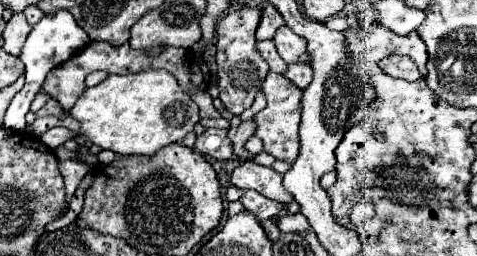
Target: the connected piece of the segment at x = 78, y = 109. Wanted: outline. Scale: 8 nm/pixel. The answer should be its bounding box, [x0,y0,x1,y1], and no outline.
[68,70,200,156]

